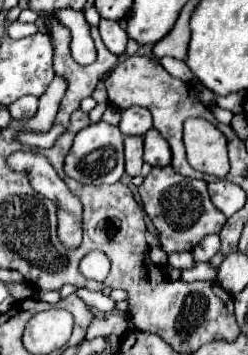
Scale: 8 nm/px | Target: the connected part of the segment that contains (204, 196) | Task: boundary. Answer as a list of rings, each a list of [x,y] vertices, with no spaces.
[[[172,166],[152,168],[152,172],[144,178],[144,184],[140,186],[140,196],[142,208],[156,226],[162,248],[168,254],[196,248],[206,236],[218,234],[226,222],[226,216],[210,202],[206,182],[186,178],[178,174]]]

